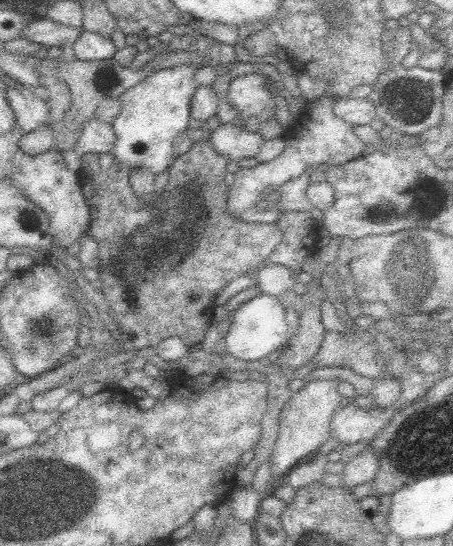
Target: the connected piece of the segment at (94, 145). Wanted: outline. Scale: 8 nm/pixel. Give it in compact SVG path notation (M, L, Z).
M91 118L82 129L80 136L73 145L73 150L63 153L66 166L73 173L82 171L81 162L85 154L104 154L113 151L116 137L111 124Z

